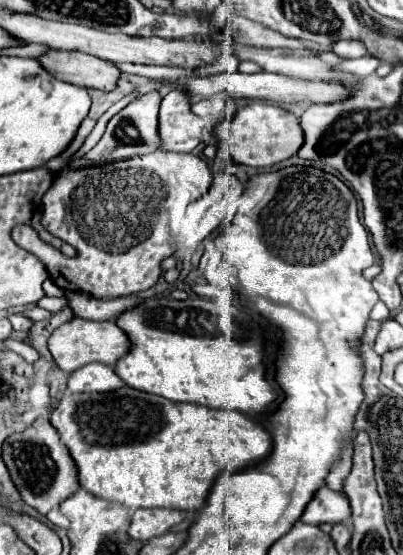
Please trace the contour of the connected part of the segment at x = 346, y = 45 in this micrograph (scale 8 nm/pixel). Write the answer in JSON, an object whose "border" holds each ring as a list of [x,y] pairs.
{"border":[[[343,39],[339,43],[333,45],[333,51],[341,57],[349,57],[349,59],[355,59],[355,57],[365,57],[369,55],[367,47],[363,45],[363,41],[359,39]]]}

